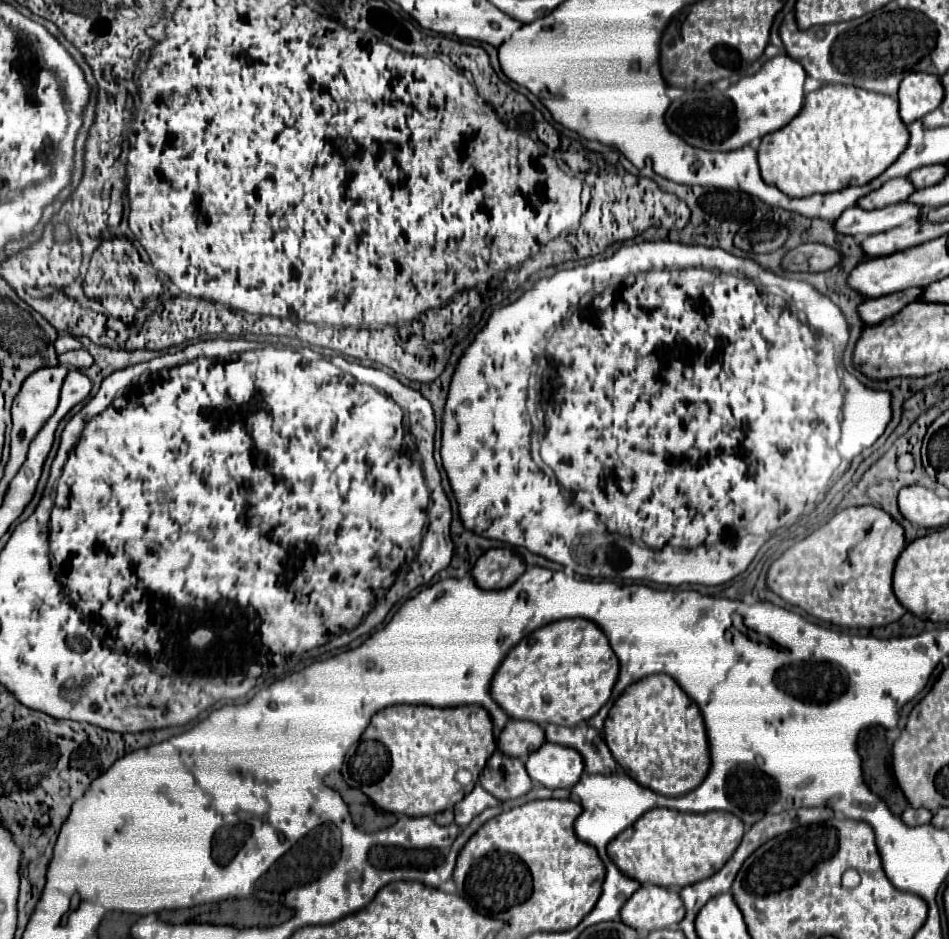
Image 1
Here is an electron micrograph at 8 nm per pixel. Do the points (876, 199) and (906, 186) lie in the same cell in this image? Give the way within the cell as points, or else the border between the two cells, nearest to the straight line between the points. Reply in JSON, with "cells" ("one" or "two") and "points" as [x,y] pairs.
{"cells":"one","points":[[891,190]]}

